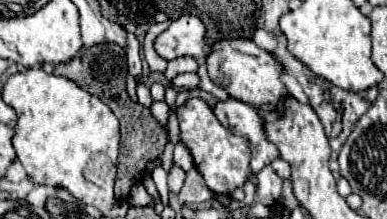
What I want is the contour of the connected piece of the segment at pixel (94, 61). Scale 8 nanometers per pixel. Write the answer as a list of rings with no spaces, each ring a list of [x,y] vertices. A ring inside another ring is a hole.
[[[101,43],[91,49],[83,49],[71,61],[59,63],[55,67],[55,75],[71,79],[81,89],[87,89],[91,95],[99,97],[105,105],[111,107],[111,111],[121,121],[121,149],[119,149],[119,165],[117,165],[117,179],[115,179],[115,197],[127,199],[131,187],[143,179],[141,175],[147,163],[163,153],[163,147],[167,143],[167,133],[157,123],[157,119],[151,115],[147,107],[133,103],[127,95],[125,91],[125,79],[127,79],[125,49],[115,43]]]

